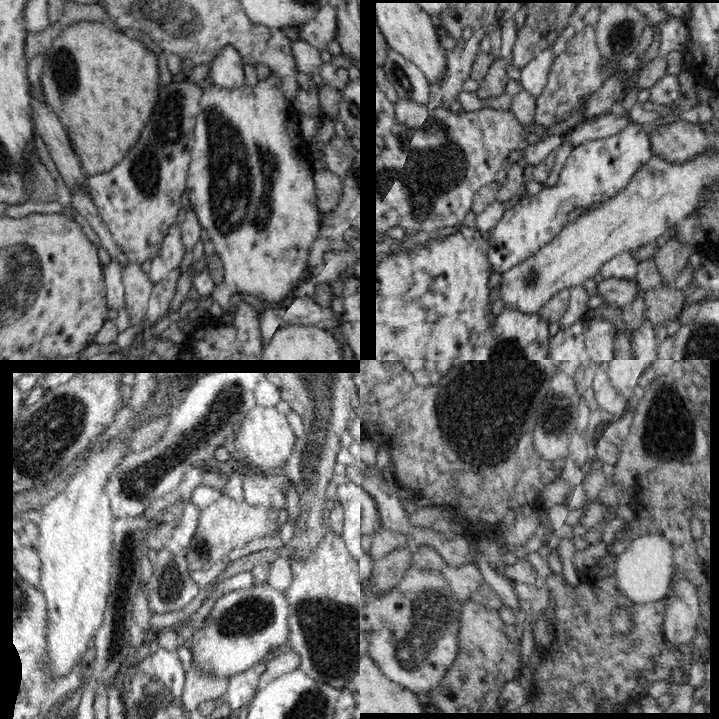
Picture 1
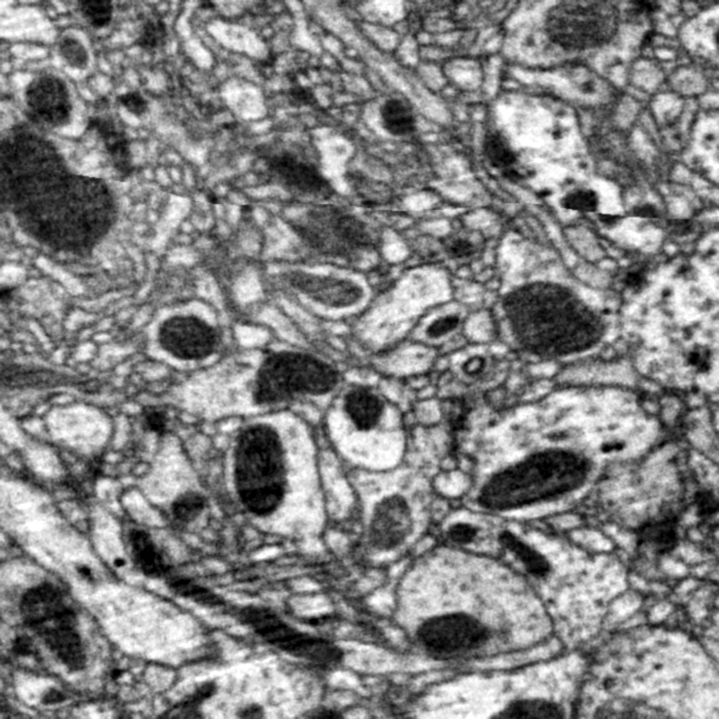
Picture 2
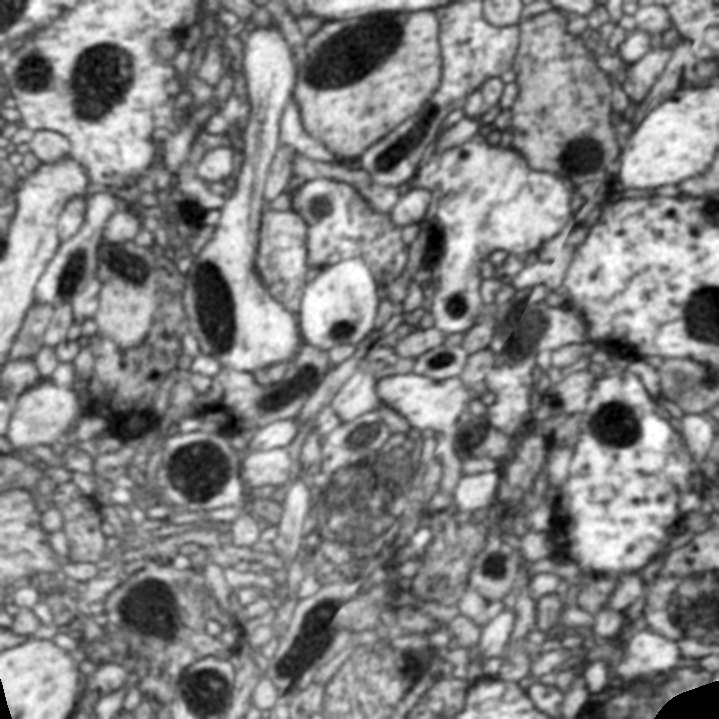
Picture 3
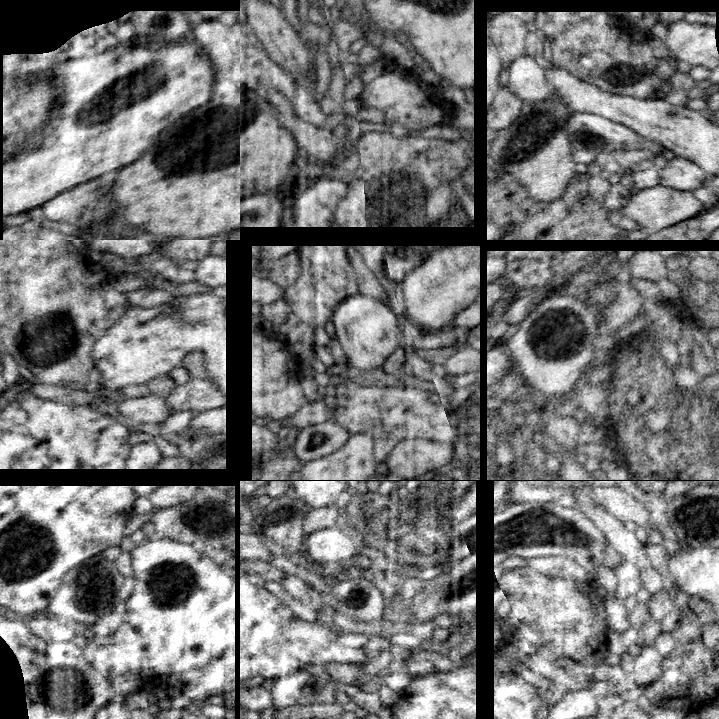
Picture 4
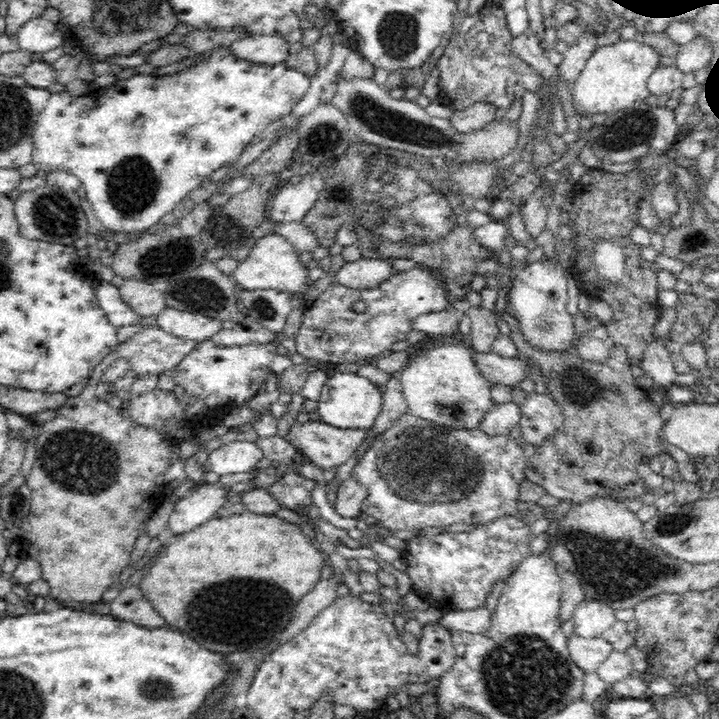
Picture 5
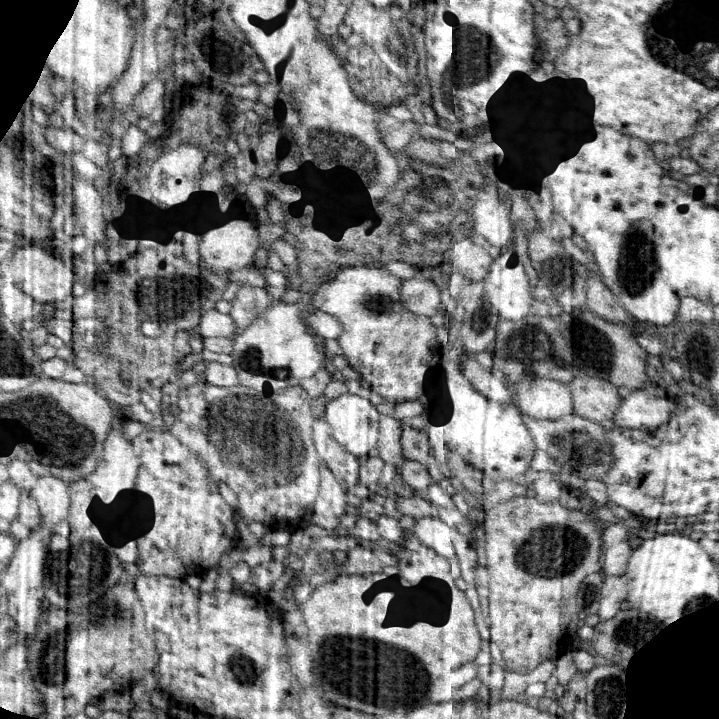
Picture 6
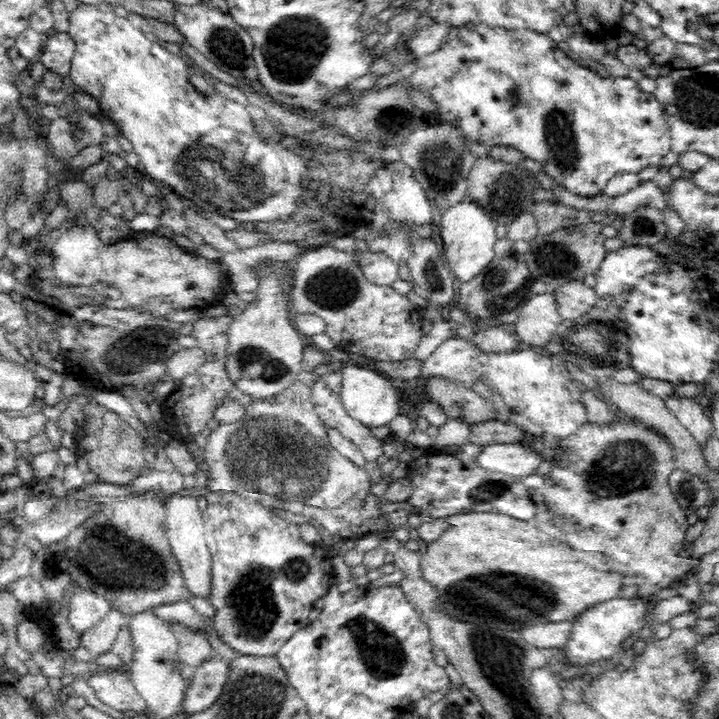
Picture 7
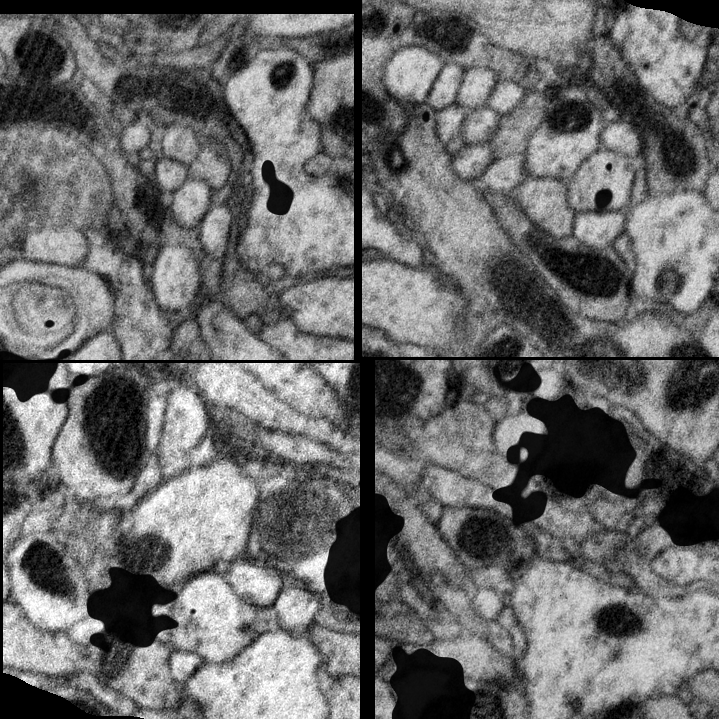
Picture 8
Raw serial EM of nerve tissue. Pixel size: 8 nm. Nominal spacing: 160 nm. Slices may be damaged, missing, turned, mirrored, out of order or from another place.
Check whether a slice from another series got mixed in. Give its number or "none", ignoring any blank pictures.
8

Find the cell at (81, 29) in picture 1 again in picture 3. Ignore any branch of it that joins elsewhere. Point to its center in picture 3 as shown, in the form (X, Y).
(374, 71)

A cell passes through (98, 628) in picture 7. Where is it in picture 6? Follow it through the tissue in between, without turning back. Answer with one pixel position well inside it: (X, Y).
(4, 502)

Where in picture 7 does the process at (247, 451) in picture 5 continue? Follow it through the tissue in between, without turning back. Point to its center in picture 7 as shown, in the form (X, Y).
(515, 460)

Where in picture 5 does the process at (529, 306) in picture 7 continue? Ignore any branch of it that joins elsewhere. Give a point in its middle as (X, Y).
(188, 325)

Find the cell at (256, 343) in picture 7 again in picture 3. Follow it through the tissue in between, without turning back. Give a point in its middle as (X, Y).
(229, 308)

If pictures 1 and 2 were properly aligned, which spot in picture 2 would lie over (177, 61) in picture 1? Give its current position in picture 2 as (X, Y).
(430, 535)

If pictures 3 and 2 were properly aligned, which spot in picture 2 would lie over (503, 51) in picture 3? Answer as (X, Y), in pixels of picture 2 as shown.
(607, 568)

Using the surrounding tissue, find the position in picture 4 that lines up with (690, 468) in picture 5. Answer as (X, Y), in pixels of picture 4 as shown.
(643, 185)

